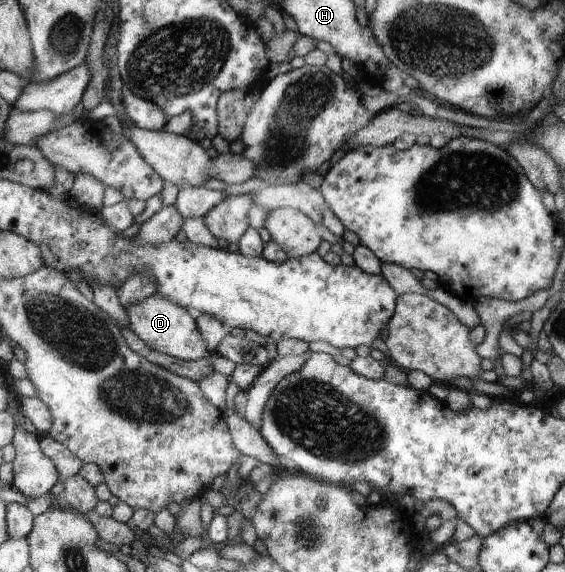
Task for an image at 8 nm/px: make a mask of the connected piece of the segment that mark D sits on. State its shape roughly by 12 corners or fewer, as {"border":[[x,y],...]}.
{"border":[[161,293],[131,303],[129,326],[179,360],[211,354],[196,314]]}

